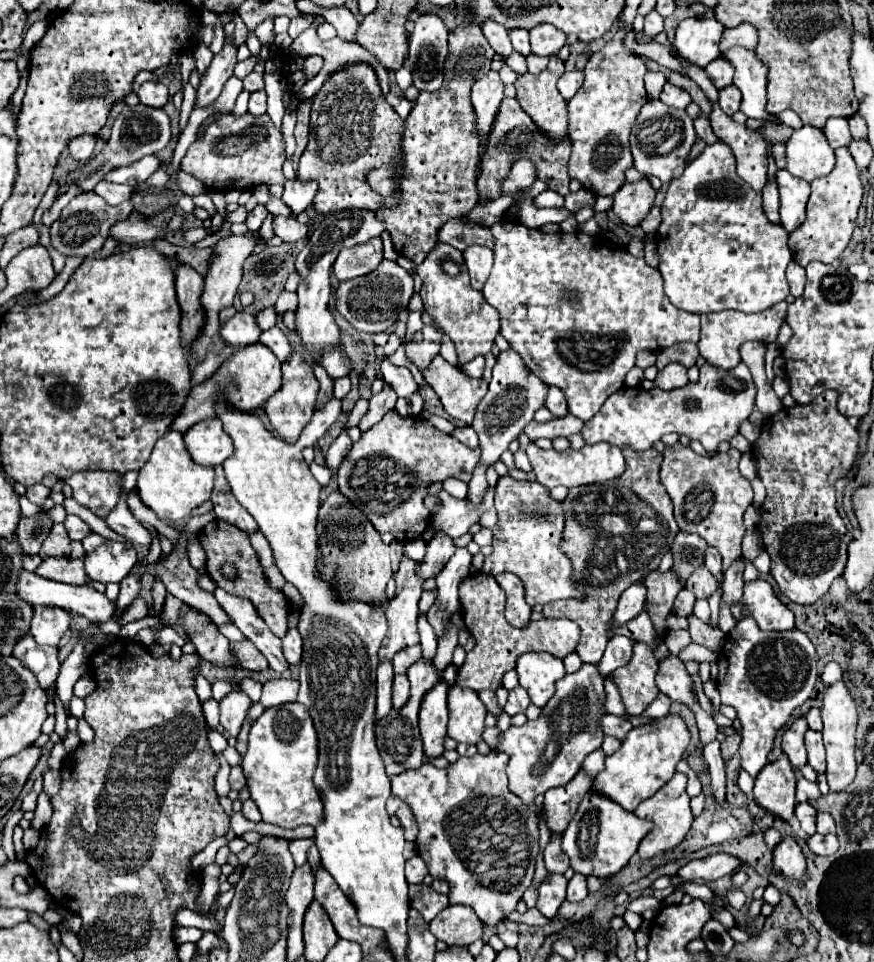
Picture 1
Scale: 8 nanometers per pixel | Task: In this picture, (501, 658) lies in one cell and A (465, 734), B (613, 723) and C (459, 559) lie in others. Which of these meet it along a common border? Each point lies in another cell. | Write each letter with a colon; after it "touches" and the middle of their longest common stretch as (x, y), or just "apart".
A: touches (466, 687)
B: apart
C: touches (458, 592)

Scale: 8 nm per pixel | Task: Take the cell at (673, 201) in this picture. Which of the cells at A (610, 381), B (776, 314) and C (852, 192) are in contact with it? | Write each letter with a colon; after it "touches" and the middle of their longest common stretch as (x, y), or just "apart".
A: touches (669, 298)
B: touches (743, 312)
C: touches (789, 246)

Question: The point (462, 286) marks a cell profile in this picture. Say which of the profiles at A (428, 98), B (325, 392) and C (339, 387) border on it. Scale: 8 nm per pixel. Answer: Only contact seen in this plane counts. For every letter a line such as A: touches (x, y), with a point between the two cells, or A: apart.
A: touches (428, 253)
B: apart
C: apart

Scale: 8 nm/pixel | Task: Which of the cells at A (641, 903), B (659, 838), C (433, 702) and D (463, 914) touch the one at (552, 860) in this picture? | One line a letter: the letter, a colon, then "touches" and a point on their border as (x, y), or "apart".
A: apart
B: apart
C: apart
D: apart

